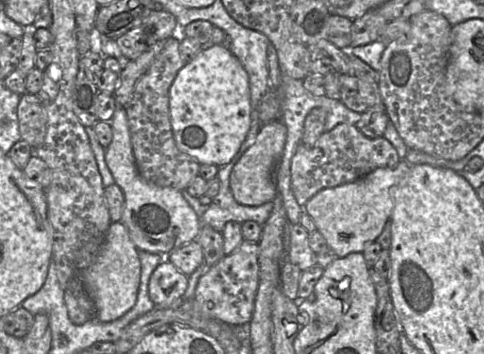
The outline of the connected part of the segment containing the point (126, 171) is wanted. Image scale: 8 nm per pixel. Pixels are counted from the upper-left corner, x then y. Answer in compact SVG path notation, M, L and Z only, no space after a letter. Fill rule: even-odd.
M117 105L111 120L113 139L106 149L106 163L117 184L124 192L125 207L122 221L139 250L170 254L184 244L197 240L201 218L180 190L162 187L147 181L139 172L133 153L129 121L125 107Z

